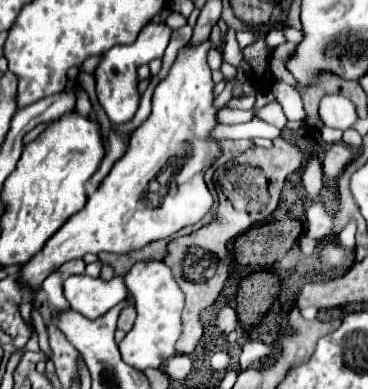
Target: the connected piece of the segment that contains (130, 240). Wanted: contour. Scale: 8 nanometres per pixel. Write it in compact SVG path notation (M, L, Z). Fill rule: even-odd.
M211 40L201 44L185 44L173 62L169 76L155 88L151 116L133 132L127 154L117 160L109 176L101 182L99 190L89 196L85 208L73 214L45 244L37 256L19 266L19 286L41 292L43 280L53 274L61 264L83 258L87 252L129 252L153 240L169 238L185 226L199 222L213 204L203 174L219 156L217 140L209 136L217 126L213 108L213 80L207 64L207 52L213 48ZM175 162L177 172L169 192L153 204L147 192L155 190L157 172L165 164Z

